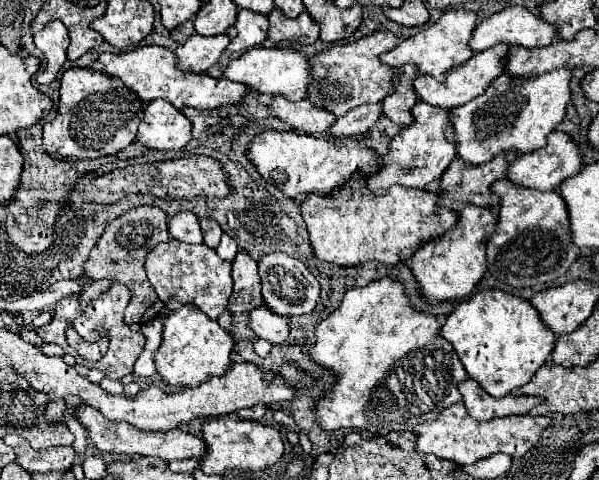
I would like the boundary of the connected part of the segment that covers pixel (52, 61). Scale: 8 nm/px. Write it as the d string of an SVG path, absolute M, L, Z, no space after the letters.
M51 21L45 25L45 29L41 33L35 35L35 45L43 51L47 65L43 69L43 73L37 75L37 83L51 83L59 69L63 67L63 63L67 61L67 47L69 47L69 33L67 27L61 21Z

